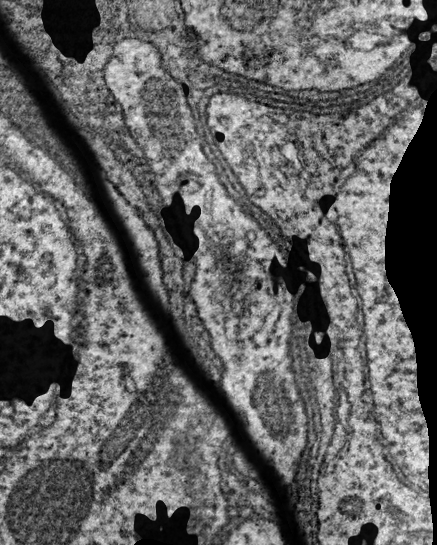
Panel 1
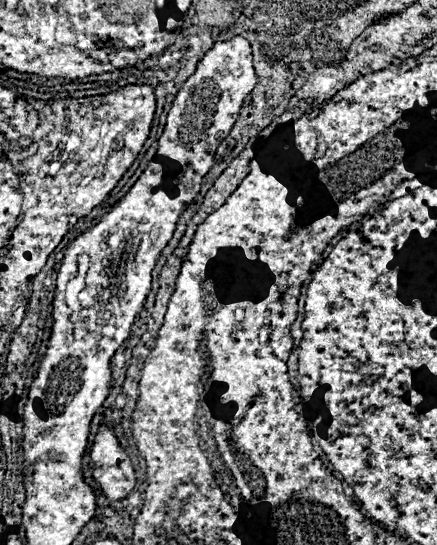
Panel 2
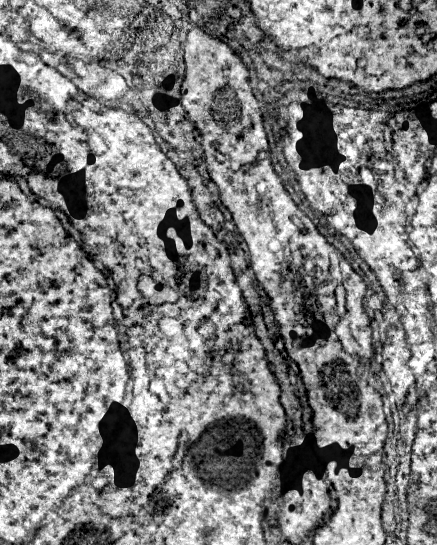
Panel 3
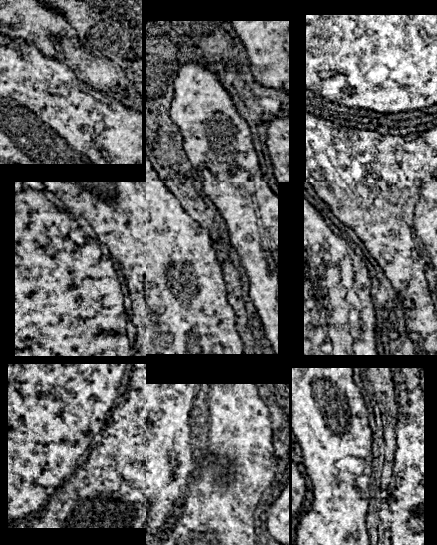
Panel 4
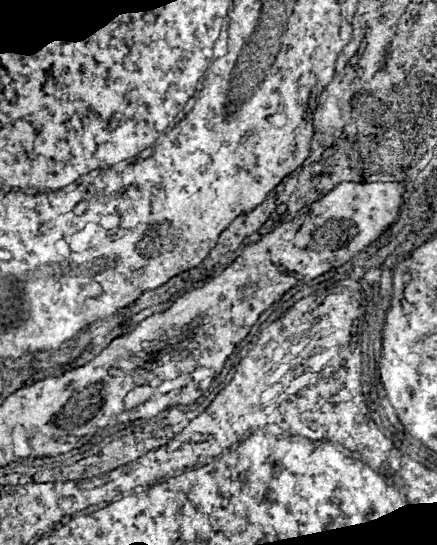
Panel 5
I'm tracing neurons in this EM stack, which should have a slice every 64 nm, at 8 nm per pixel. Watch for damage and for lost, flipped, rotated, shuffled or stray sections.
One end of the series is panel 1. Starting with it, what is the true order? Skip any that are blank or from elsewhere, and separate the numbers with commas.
1, 2, 4, 5, 3

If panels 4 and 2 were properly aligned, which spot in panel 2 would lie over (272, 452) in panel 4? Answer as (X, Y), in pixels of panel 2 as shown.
(131, 414)

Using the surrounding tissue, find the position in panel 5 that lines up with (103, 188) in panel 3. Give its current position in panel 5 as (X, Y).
(235, 130)

